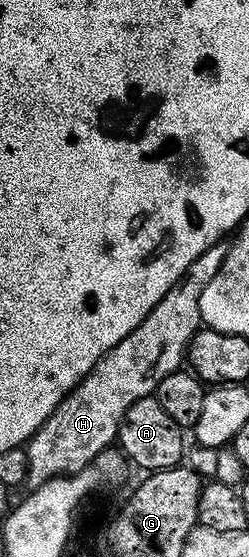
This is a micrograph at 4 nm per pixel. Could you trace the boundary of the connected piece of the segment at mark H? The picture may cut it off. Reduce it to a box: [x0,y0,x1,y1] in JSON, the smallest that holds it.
[25,243,227,486]

